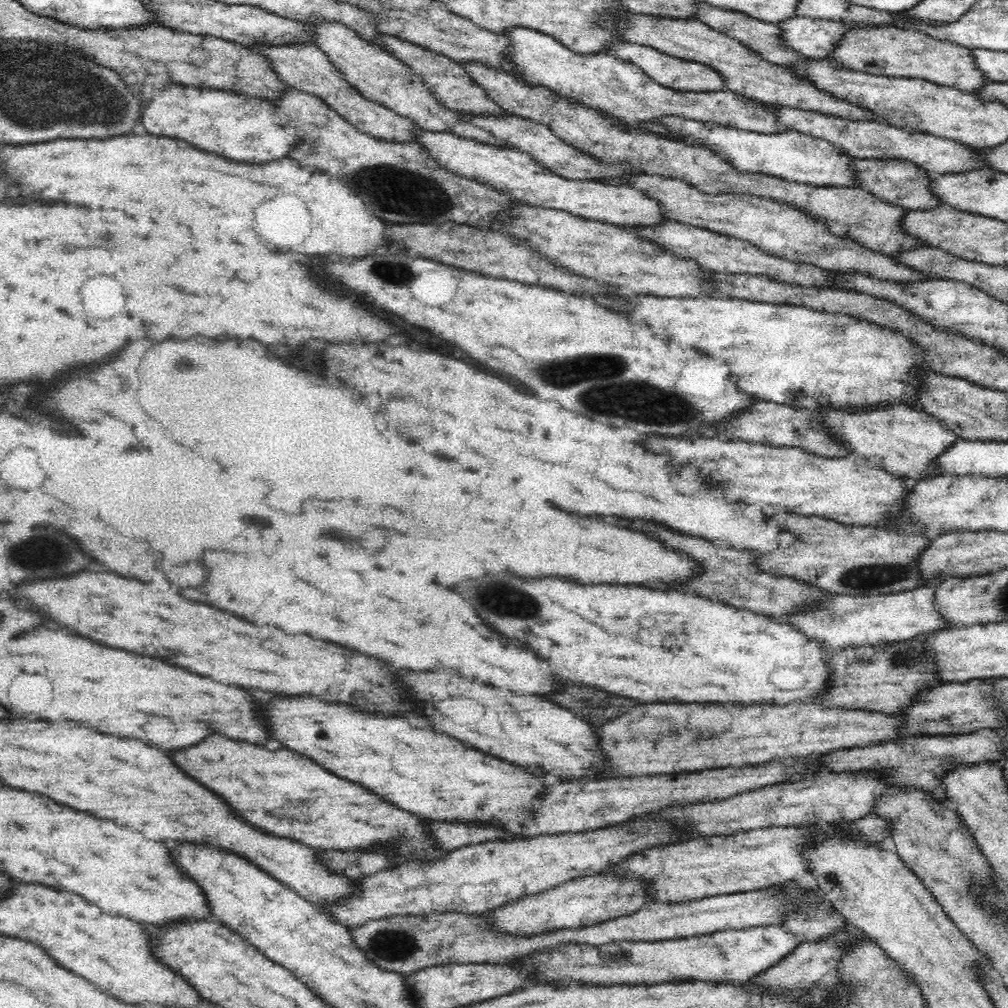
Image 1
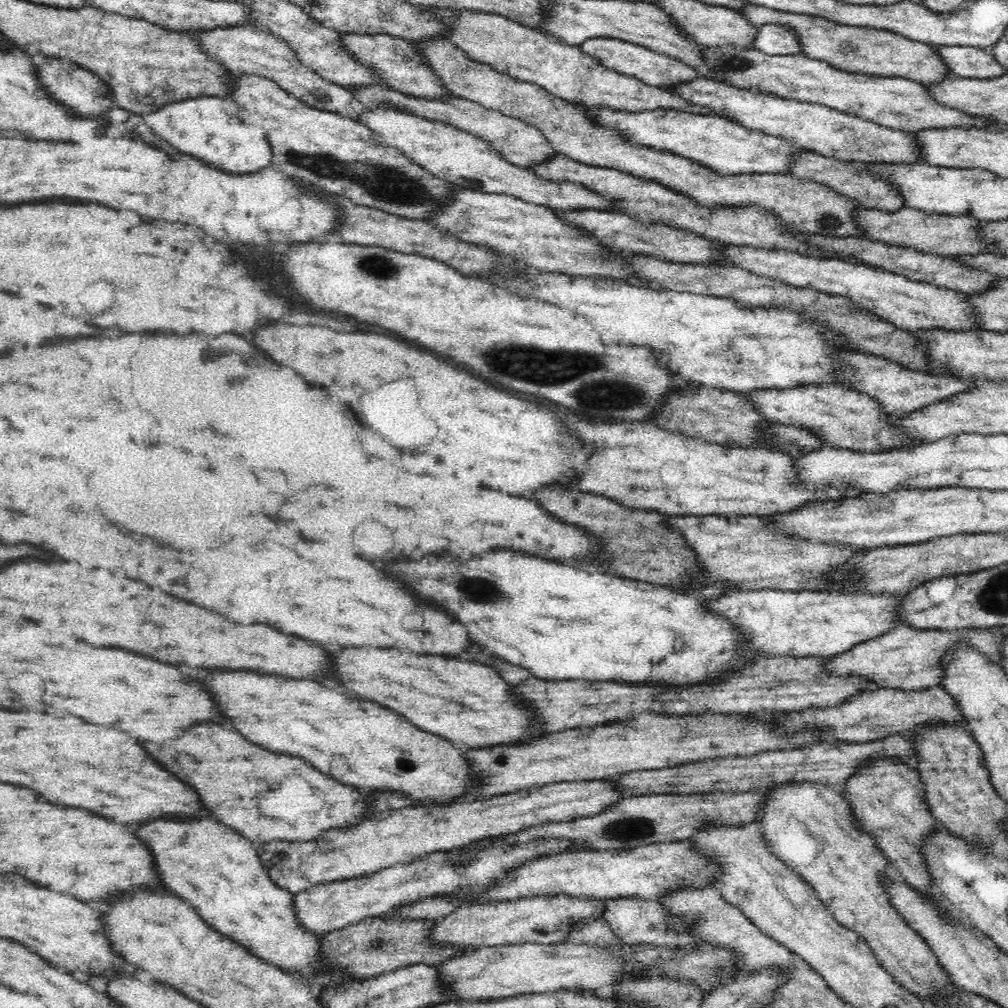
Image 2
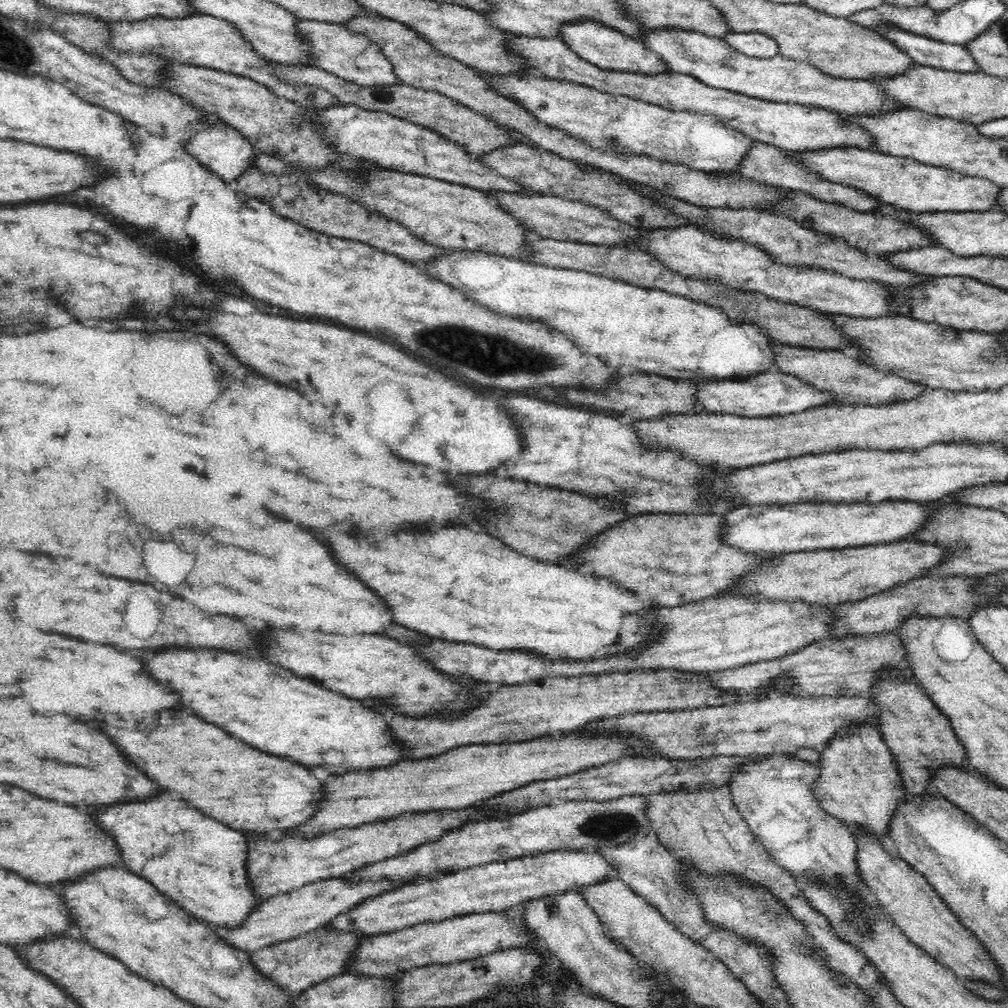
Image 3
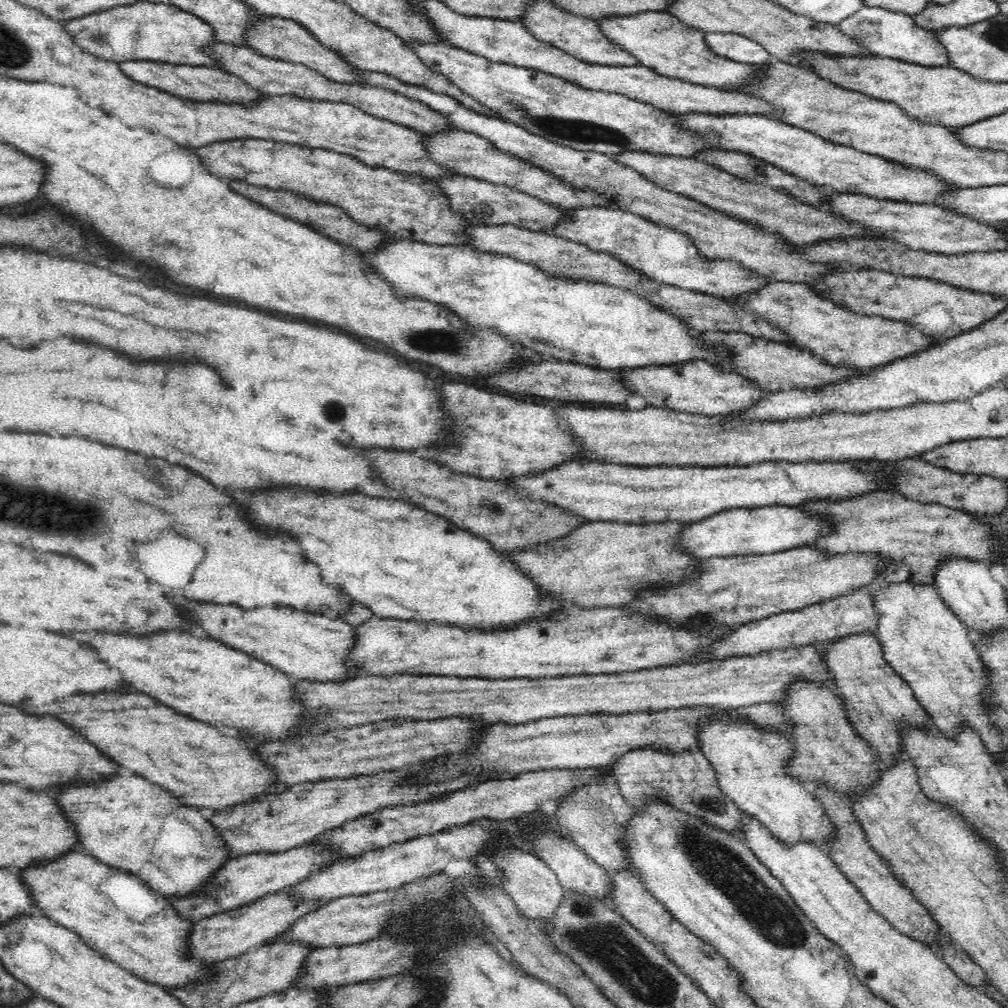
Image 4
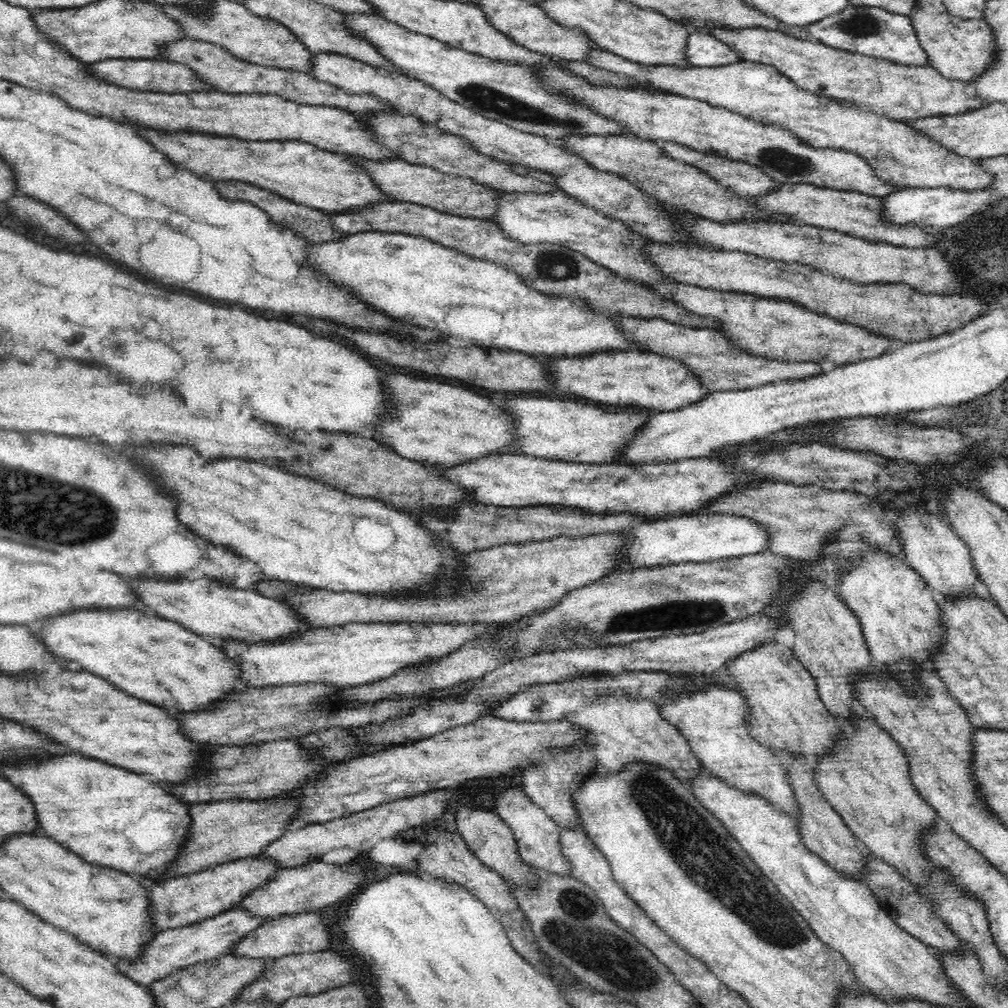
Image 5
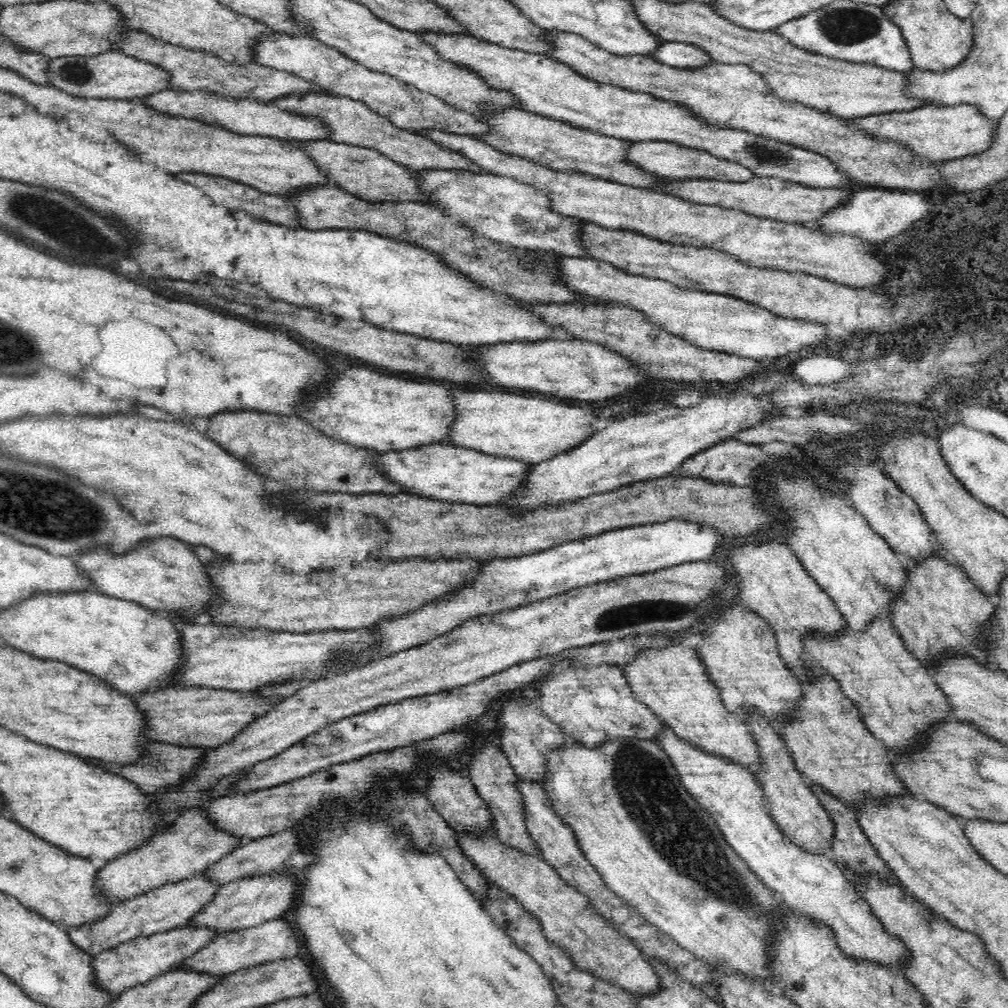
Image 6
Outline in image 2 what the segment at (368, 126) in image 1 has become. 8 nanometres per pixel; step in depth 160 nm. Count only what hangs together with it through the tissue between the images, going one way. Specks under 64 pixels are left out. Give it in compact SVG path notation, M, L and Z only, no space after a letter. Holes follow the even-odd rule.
M257 24L234 25L230 28L208 30L180 30L176 33L200 38L200 42L204 42L204 50L208 50L207 57L216 58L216 62L224 62L224 66L228 66L227 69L236 76L250 74L272 79L276 85L280 85L280 89L295 95L304 104L316 107L318 110L332 111L344 115L344 117L358 120L368 109L363 103L356 100L350 91L305 67L286 41L260 28Z

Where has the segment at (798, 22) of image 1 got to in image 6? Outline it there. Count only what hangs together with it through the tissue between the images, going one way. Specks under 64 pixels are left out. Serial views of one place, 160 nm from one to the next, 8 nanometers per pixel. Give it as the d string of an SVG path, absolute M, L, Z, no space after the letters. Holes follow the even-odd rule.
M663 41L648 56L674 68L698 68L710 64L710 57L700 47L684 42Z

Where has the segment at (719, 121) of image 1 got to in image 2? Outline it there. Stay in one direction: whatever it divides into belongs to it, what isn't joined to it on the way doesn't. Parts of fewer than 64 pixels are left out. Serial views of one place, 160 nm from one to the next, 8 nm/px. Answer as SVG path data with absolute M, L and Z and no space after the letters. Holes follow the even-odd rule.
M421 5L418 8L421 12L426 10L428 14L438 16L446 26L450 27L446 30L444 39L463 50L471 59L487 63L497 71L511 75L513 79L535 83L567 102L578 101L582 105L596 106L598 109L616 109L628 113L676 109L683 110L685 113L726 116L722 112L712 111L710 107L699 107L688 103L687 99L675 95L670 90L650 86L640 79L620 74L619 71L608 70L603 63L584 53L579 45L558 41L540 33L539 30L508 18L464 9L454 12L452 9L426 9Z

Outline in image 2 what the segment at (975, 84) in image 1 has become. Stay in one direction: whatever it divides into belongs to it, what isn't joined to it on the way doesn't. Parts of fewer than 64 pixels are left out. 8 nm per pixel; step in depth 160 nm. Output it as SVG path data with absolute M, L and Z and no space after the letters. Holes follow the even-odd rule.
M753 2L748 4L746 9L738 10L738 12L757 27L772 23L790 27L798 35L799 45L802 47L800 54L808 58L826 61L830 66L836 67L836 69L841 71L876 75L877 77L904 77L905 79L918 81L925 86L936 85L936 82L941 82L944 77L948 77L952 73L950 67L943 61L942 55L935 50L935 46L925 42L913 41L889 30L837 25L836 22L827 21L821 17L811 17L808 14L784 13L783 11L768 9L766 6L754 4Z

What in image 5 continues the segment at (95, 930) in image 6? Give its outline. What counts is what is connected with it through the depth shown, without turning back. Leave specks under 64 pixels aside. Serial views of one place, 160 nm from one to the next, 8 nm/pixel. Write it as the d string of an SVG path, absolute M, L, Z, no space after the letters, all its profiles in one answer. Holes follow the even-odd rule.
M247 857L235 862L226 862L220 866L197 871L194 874L181 875L162 880L148 892L150 929L160 932L168 929L179 929L204 919L212 918L224 911L233 909L252 888L262 886L268 878L278 872L274 864L256 857Z

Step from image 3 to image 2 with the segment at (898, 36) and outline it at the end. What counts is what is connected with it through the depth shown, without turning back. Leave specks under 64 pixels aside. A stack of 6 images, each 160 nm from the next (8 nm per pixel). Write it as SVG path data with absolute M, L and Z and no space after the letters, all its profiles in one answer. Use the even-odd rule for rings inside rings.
M936 45L935 50L943 57L951 72L964 78L990 79L1007 74L988 50L973 46Z

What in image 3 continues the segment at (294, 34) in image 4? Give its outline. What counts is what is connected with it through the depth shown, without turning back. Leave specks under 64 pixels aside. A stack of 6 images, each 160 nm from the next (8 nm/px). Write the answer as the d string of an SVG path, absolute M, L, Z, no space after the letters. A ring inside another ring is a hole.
M298 18L298 33L310 40L311 62L314 66L360 86L398 85L394 66L384 57L378 43L372 43L367 35L356 34L344 26Z

